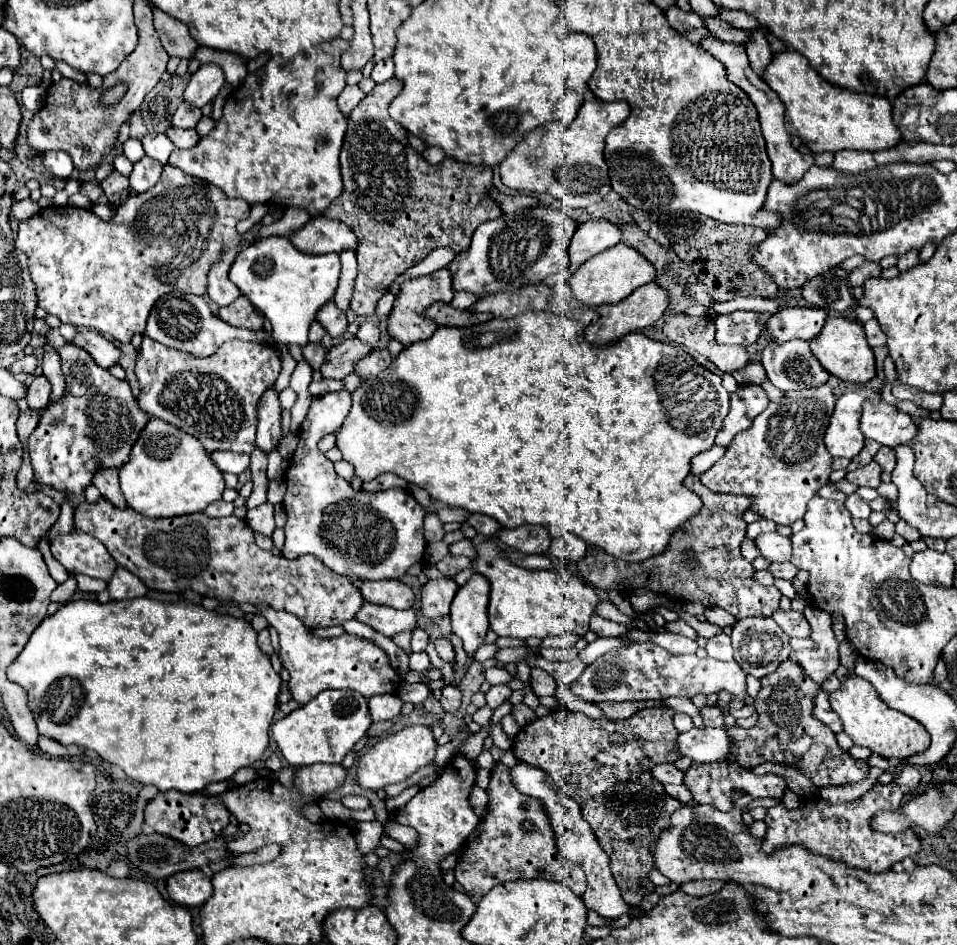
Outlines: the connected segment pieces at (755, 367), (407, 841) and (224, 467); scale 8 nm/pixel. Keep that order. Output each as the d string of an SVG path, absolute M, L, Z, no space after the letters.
M748 363L744 369L734 371L734 379L738 385L748 385L748 383L764 383L766 381L766 371L762 369L760 363Z
M388 821L384 827L386 827L386 831L392 839L396 839L404 845L404 849L414 851L414 845L418 843L418 837L416 837L412 827L404 827L404 825L398 825L398 823L392 823L392 821Z
M218 451L218 453L212 453L210 457L222 473L236 473L238 475L250 465L250 455L246 455L246 453L222 453L222 451Z

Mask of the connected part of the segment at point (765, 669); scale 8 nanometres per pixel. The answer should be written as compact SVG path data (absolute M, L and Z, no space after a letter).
M748 617L740 619L732 627L732 647L734 647L734 661L742 665L746 675L754 675L758 679L770 675L782 661L790 657L790 637L778 629L776 621L772 617Z

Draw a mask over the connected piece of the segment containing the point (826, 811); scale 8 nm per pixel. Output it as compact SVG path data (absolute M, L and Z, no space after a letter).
M906 767L892 783L888 785L876 783L874 789L870 789L866 795L862 795L852 803L832 807L832 805L826 805L822 799L808 799L808 801L802 801L802 805L794 811L788 811L782 805L770 807L764 819L764 823L768 825L768 831L762 841L762 849L764 853L772 855L778 847L802 845L810 853L820 853L822 857L830 857L832 861L840 861L852 869L862 869L868 873L890 871L894 863L906 857L914 857L922 849L922 843L914 833L914 829L904 829L902 833L888 835L872 829L870 823L878 811L898 809L904 803L906 795L916 791L918 783L920 783L918 769Z

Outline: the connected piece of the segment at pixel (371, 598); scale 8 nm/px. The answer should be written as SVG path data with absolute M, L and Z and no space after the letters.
M398 579L390 581L362 581L360 593L368 603L388 605L394 609L414 607L414 593L408 585Z

